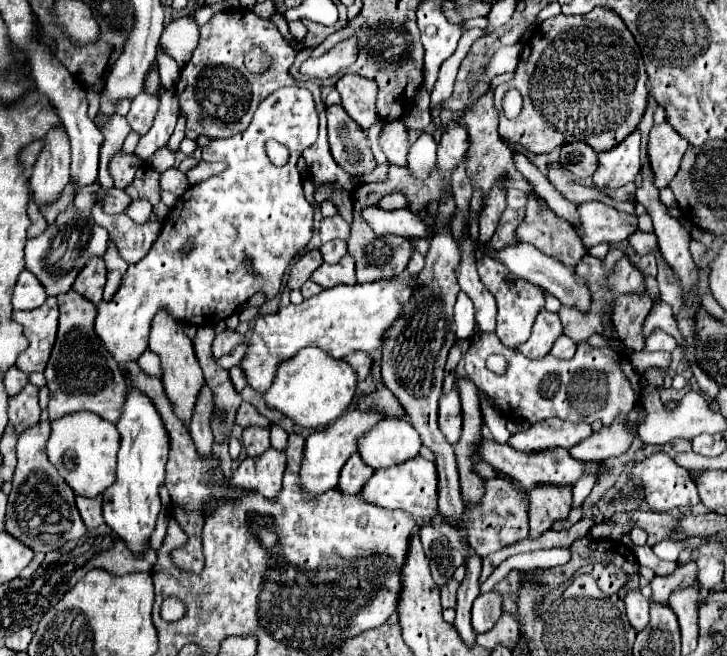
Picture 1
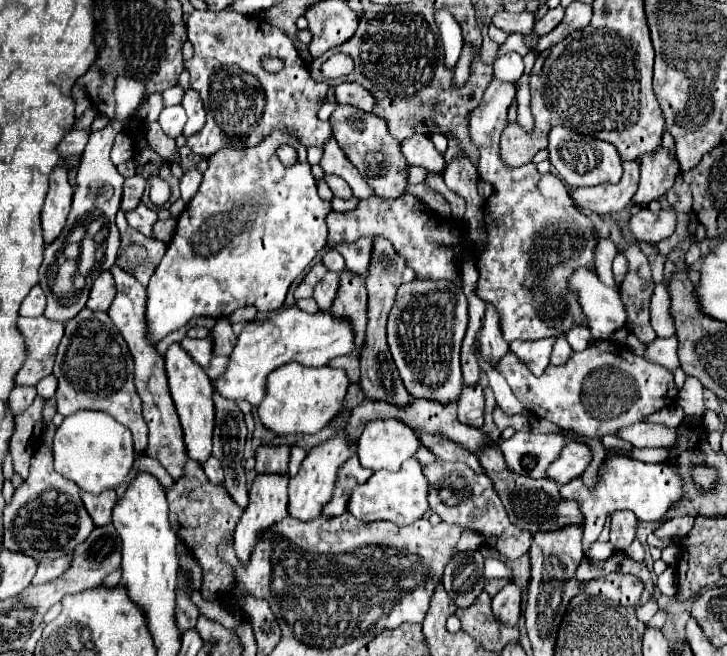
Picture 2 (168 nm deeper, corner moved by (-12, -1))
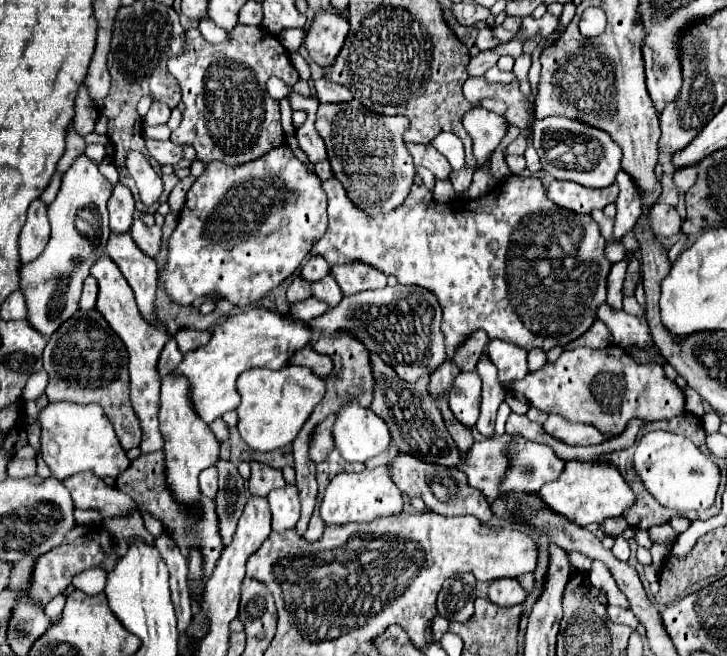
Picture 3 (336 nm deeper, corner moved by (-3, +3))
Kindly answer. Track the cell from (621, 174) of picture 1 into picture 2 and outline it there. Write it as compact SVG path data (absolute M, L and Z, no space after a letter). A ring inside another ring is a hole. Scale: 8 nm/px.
M624 161L624 175L616 185L576 187L570 189L570 199L596 215L610 215L622 211L638 189L638 161Z

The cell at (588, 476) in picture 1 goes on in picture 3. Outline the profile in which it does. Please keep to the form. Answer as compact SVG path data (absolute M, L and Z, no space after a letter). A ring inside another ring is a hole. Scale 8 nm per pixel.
M611 345L607 349L589 349L589 347L577 347L571 351L565 351L555 363L547 363L543 369L529 373L525 379L511 381L505 385L509 391L521 393L527 397L527 401L545 413L561 415L563 419L571 423L591 423L597 429L619 435L623 433L629 419L639 417L645 421L657 421L657 419L671 419L675 415L681 415L685 411L685 395L679 389L677 383L673 383L663 367L659 363L637 363L625 349Z

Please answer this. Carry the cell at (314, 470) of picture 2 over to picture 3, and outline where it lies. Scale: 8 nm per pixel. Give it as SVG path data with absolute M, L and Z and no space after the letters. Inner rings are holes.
M285 485L283 489L273 489L269 495L269 507L273 515L273 531L287 531L293 529L299 521L301 513L301 499L297 485Z

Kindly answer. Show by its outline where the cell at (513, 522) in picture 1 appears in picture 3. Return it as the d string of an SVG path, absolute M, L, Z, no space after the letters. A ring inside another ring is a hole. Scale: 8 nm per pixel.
M399 453L399 457L391 463L391 477L395 477L395 483L399 485L399 489L403 489L407 497L423 499L427 509L439 515L473 515L481 523L489 523L493 517L483 493L479 489L471 489L471 485L467 483L467 475L461 469L425 463L417 457Z

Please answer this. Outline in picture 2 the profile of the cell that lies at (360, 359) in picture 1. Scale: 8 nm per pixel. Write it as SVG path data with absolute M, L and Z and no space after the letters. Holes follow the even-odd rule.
M354 353L344 355L344 357L336 357L336 361L330 361L328 365L330 365L330 367L340 367L340 369L344 369L352 383L358 383L358 381L360 381L360 361L358 361L358 357L356 357Z

